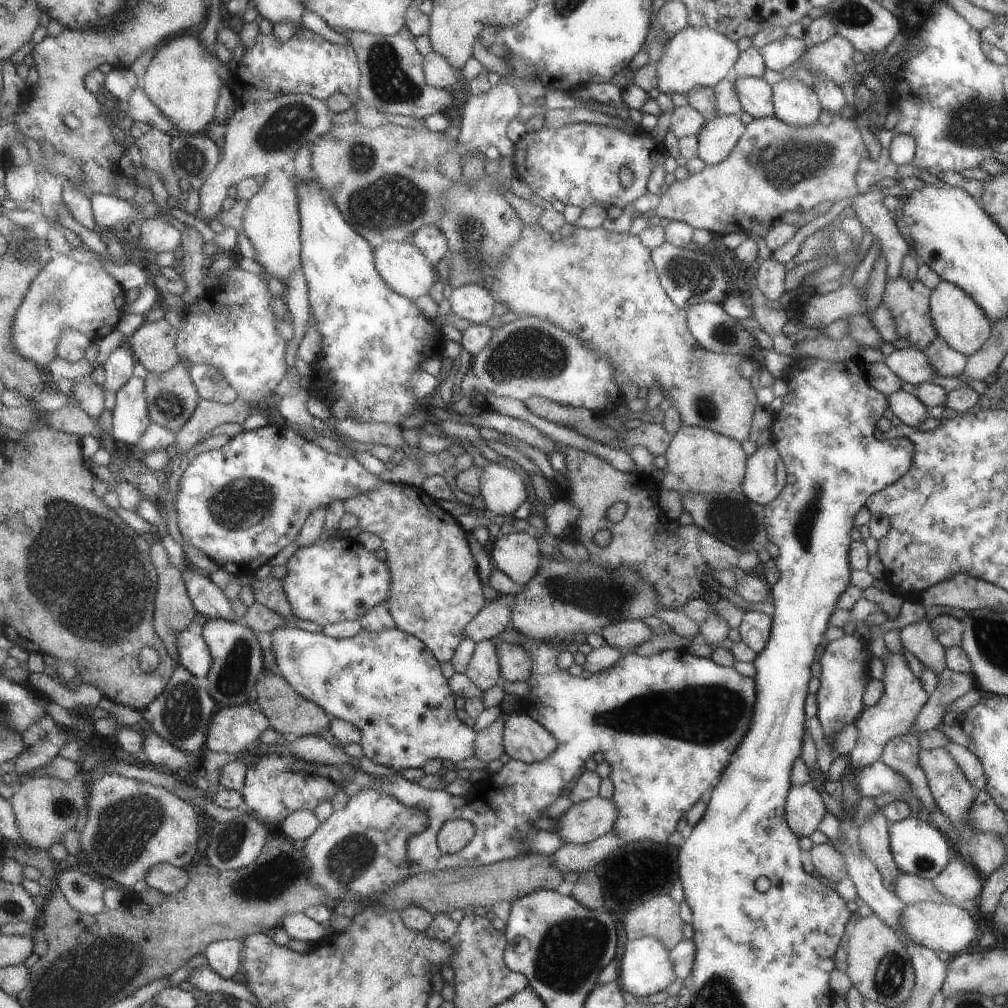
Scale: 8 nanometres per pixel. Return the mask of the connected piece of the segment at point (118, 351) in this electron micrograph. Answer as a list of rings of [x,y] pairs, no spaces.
[[[118,346],[103,363],[104,386],[116,392],[133,376],[136,356],[133,351],[123,346]]]

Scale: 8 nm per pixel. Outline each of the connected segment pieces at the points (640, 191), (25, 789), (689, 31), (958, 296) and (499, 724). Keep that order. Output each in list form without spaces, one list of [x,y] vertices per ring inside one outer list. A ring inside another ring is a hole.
[[[595,123],[570,124],[555,130],[543,128],[530,131],[519,138],[515,147],[513,158],[517,177],[527,182],[536,197],[541,197],[549,203],[560,200],[565,205],[577,205],[581,208],[599,204],[605,210],[609,206],[625,208],[627,204],[643,196],[647,192],[647,182],[653,174],[655,164],[661,162],[661,153],[666,150],[665,145],[662,142],[655,142],[649,132],[643,131],[629,136],[627,132],[621,132],[609,125]],[[623,168],[628,168],[632,173],[633,180],[628,187],[623,187],[621,178],[617,176],[618,170]]]
[[[85,767],[68,781],[47,776],[23,780],[10,798],[22,838],[31,847],[45,851],[53,844],[62,844],[64,834],[75,828],[81,810],[88,810],[91,782],[92,771],[86,771]]]
[[[688,24],[663,46],[659,59],[656,60],[656,88],[665,94],[682,94],[685,97],[693,89],[712,87],[731,74],[733,63],[739,53],[735,43],[725,38],[725,35]]]
[[[940,281],[933,290],[931,289],[928,307],[936,336],[966,357],[977,351],[989,336],[992,322],[986,318],[985,313],[971,300],[971,297],[949,281]]]
[[[502,714],[499,720],[478,731],[475,745],[477,759],[491,763],[492,760],[501,758],[501,754],[507,753],[503,744],[506,721],[504,716]]]

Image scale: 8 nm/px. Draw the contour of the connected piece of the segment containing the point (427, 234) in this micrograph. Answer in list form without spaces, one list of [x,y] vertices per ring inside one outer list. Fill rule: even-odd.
[[[435,223],[422,226],[412,236],[410,242],[425,254],[433,266],[439,264],[439,260],[450,252],[450,242],[447,235]]]

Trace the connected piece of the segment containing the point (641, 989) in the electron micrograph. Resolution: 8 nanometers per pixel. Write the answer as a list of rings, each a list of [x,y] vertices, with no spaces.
[[[655,937],[629,940],[617,979],[623,990],[645,998],[667,988],[676,975],[668,950]]]

